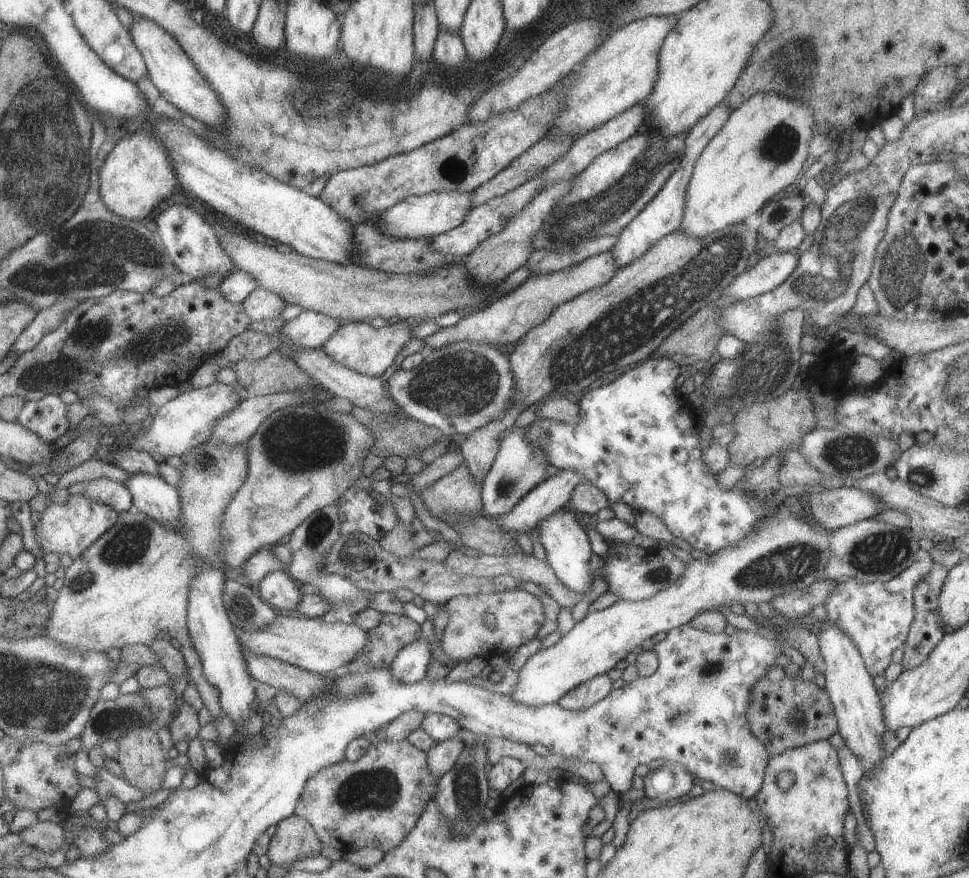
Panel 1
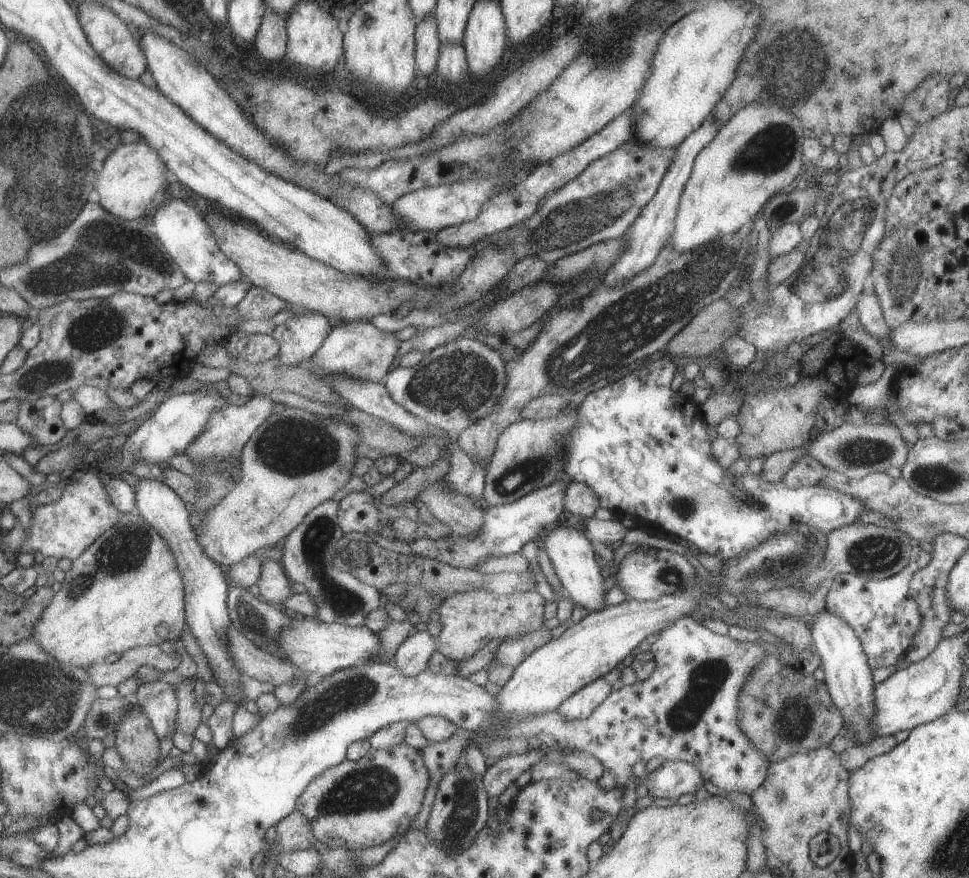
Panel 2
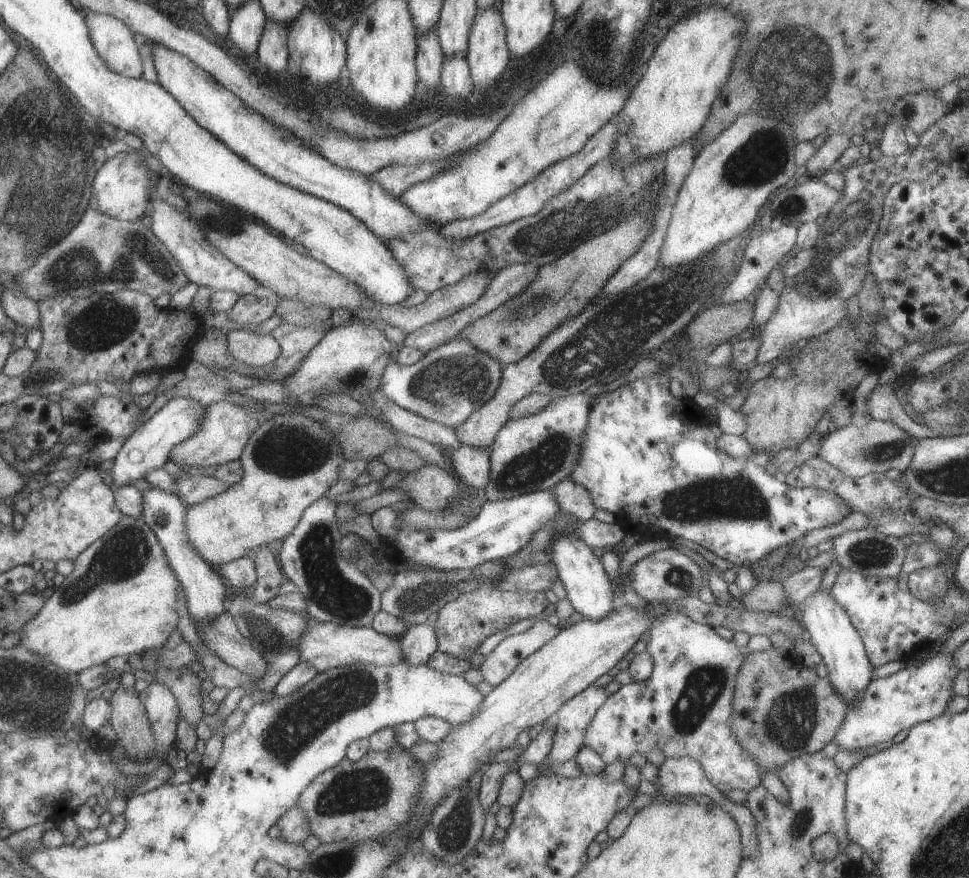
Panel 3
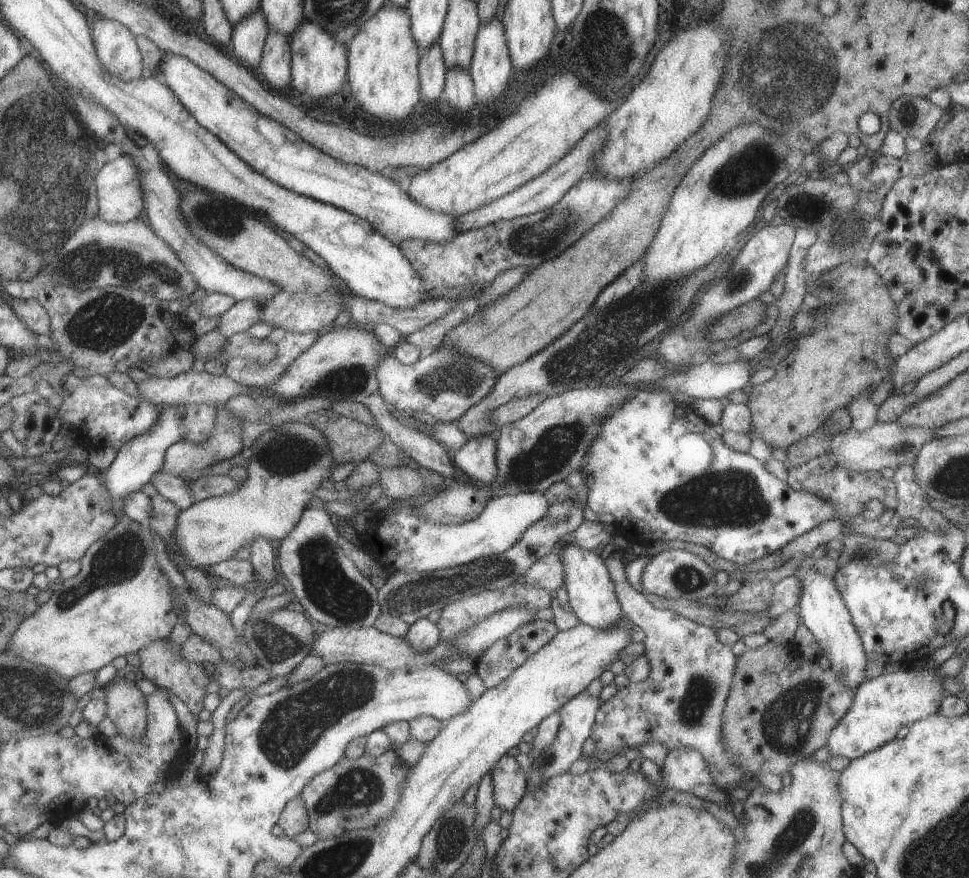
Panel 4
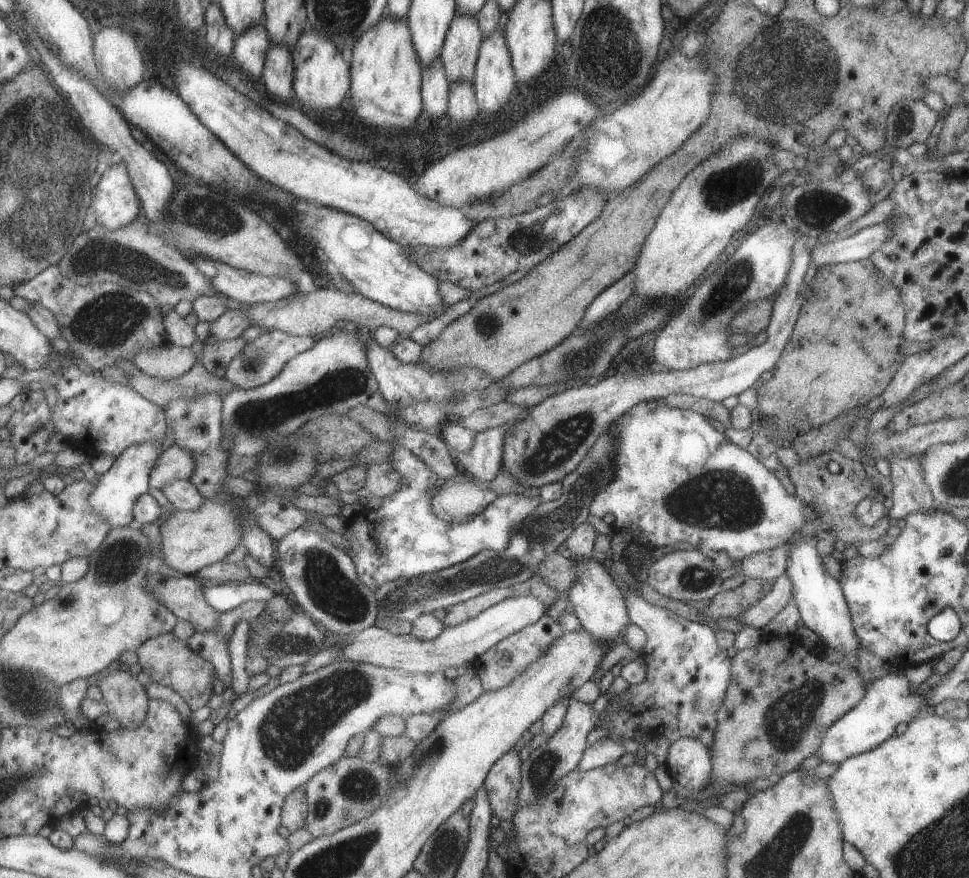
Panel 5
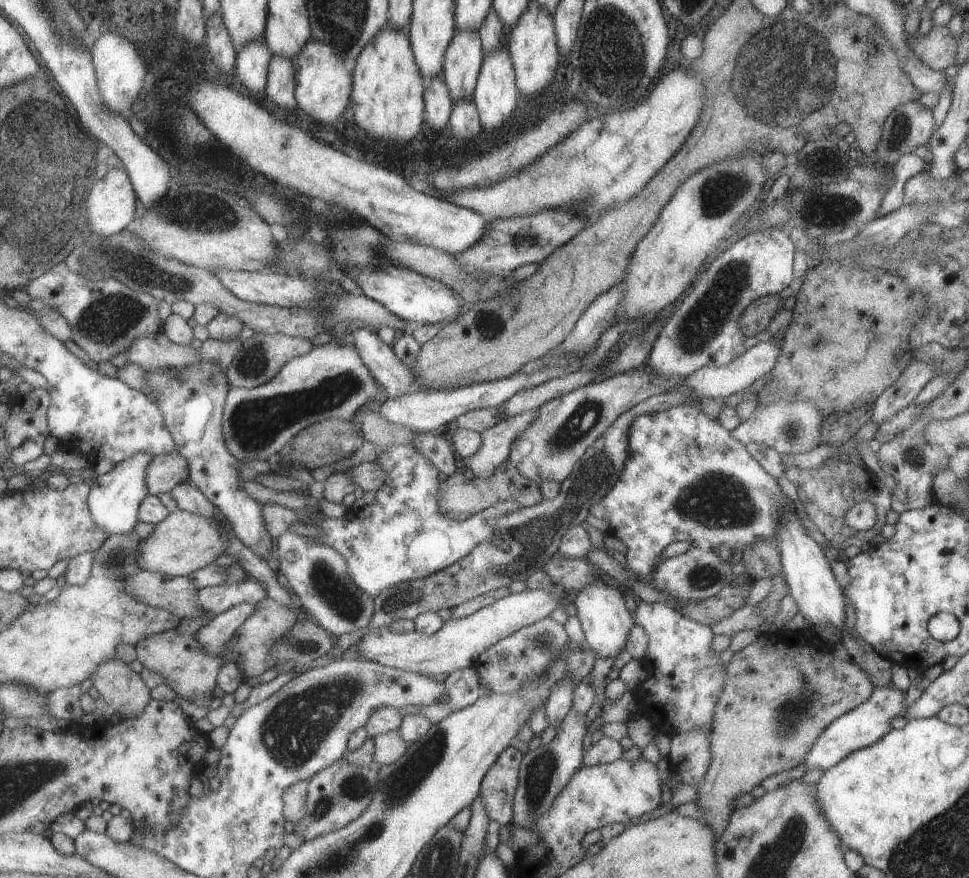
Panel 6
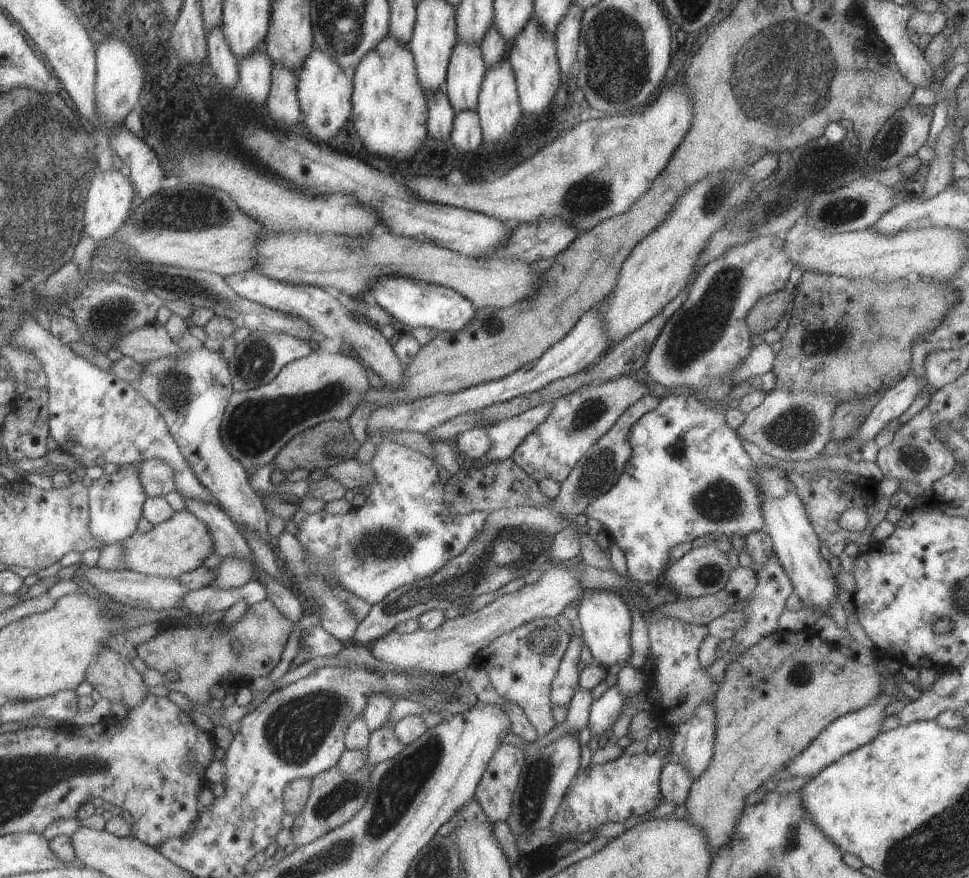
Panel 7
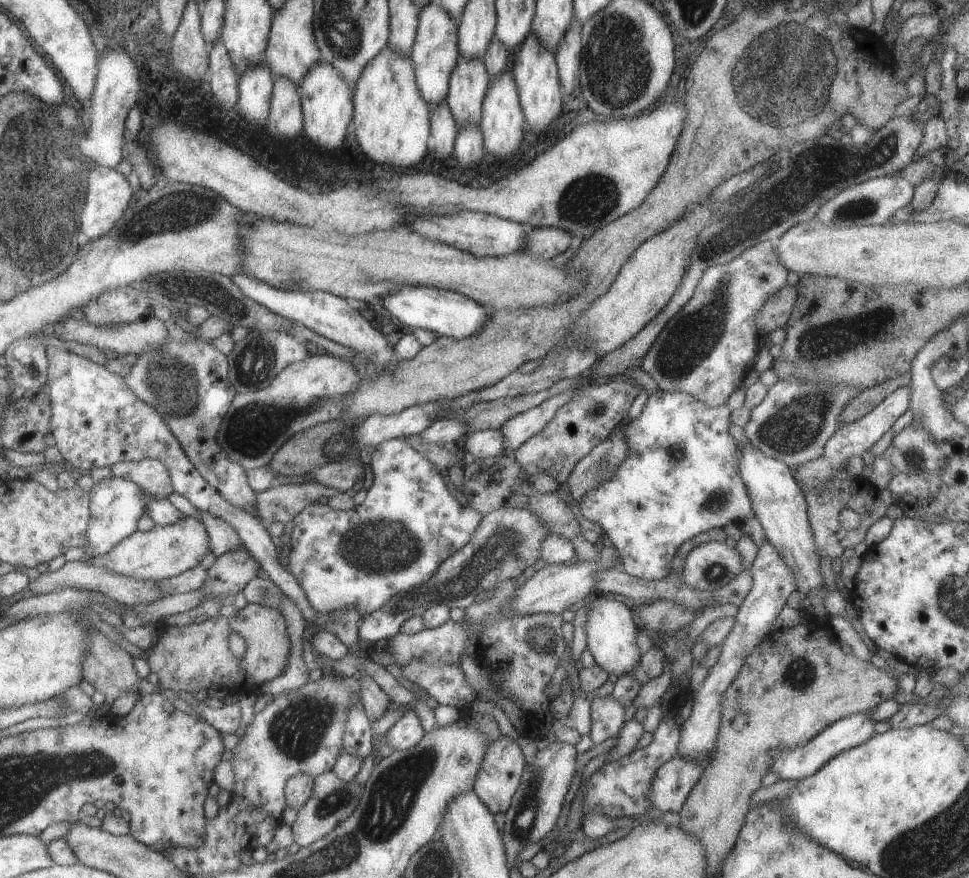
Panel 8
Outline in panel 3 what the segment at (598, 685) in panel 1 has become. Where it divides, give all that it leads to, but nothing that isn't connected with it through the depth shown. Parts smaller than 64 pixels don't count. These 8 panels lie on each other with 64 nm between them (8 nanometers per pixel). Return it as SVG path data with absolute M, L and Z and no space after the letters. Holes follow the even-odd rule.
M589 685L561 704L555 713L558 721L551 750L544 761L537 765L537 776L545 770L547 764L561 764L573 759L575 753L582 747L585 728L589 726L593 714L605 702L608 695L605 688Z

